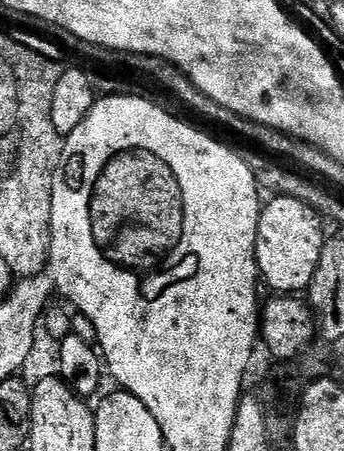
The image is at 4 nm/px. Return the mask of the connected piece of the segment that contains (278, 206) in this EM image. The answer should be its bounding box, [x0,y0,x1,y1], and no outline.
[256,196,324,294]

